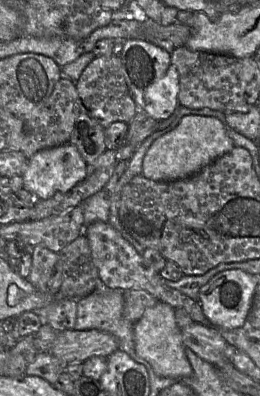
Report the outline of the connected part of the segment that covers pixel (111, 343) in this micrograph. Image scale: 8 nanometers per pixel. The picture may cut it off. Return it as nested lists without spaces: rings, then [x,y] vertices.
[[[68,329],[58,332],[58,335],[53,342],[53,344],[48,349],[48,352],[58,358],[63,364],[63,370],[65,369],[65,365],[72,362],[81,362],[83,363],[85,360],[94,357],[108,357],[114,351],[118,349],[117,339],[110,333],[103,332],[97,329],[89,329],[89,330],[77,330],[77,329]]]

